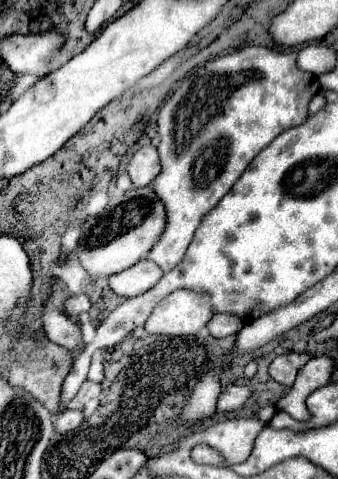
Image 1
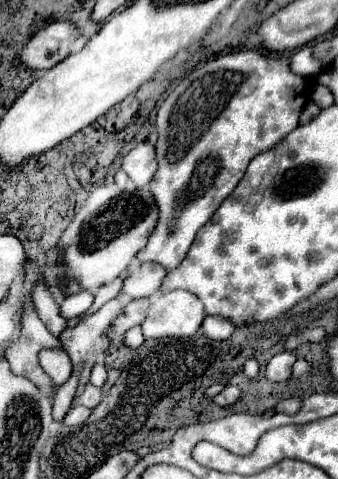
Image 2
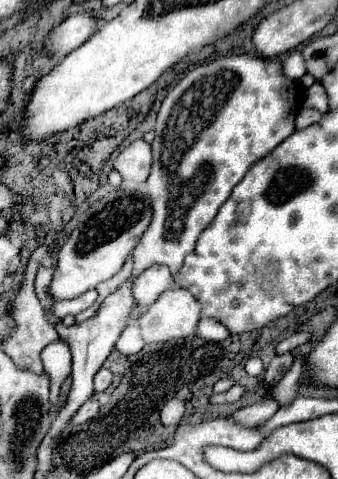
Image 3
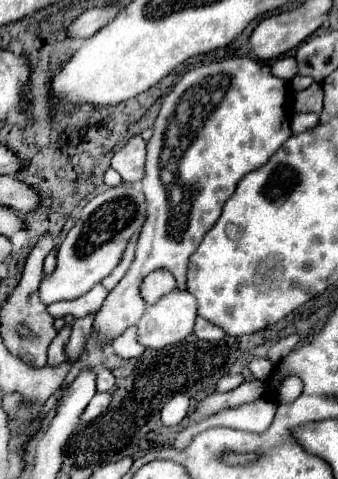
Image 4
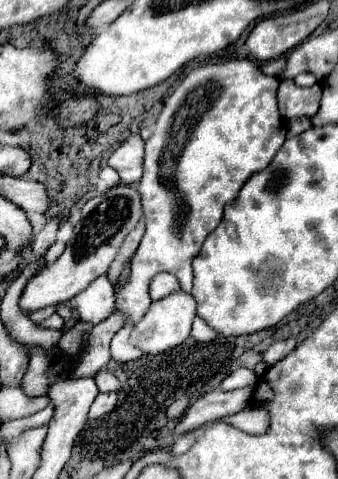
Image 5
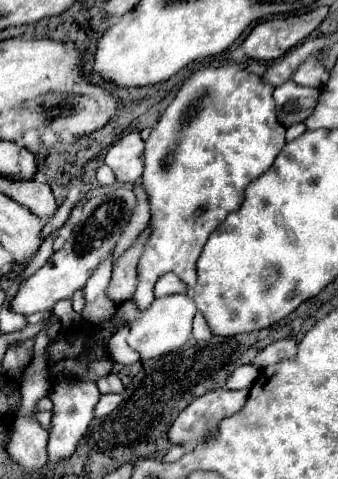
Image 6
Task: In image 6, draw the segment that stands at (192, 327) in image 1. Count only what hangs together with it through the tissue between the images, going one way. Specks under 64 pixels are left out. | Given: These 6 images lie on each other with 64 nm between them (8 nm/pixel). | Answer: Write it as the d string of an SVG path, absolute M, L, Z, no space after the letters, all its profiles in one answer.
M170 294L164 298L154 298L154 302L146 310L142 310L136 322L130 326L128 344L140 354L142 360L178 350L190 338L194 314L196 314L196 304L188 294Z

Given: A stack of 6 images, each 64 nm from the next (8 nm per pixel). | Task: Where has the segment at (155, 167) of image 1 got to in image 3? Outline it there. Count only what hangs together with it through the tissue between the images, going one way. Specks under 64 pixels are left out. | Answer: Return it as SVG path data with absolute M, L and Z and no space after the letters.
M138 138L118 154L118 158L114 160L114 168L122 174L124 180L142 184L148 178L148 172L152 166L150 160L152 160L150 144Z

